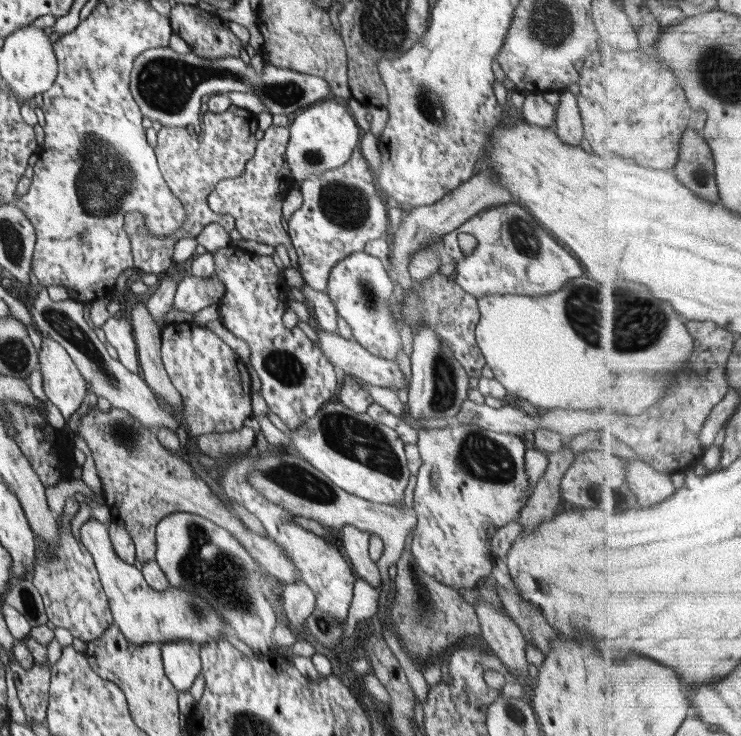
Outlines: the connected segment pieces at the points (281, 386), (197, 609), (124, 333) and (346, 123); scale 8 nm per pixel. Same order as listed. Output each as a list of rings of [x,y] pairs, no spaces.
[[[233,245],[229,249],[219,249],[212,253],[215,260],[215,275],[223,280],[224,296],[219,305],[219,318],[232,332],[242,338],[250,346],[251,367],[260,377],[260,395],[266,401],[269,409],[291,430],[304,424],[312,418],[322,405],[334,402],[336,389],[340,381],[340,373],[328,360],[322,349],[314,344],[300,327],[286,328],[283,323],[283,314],[288,309],[288,286],[283,271],[274,263],[273,256],[256,256],[250,251],[244,251]]]
[[[95,518],[88,519],[80,528],[80,540],[90,551],[95,562],[105,596],[110,604],[110,612],[118,630],[129,643],[171,643],[187,640],[203,645],[210,639],[222,638],[226,621],[200,598],[192,598],[183,588],[169,586],[166,591],[154,590],[144,578],[142,571],[124,562],[114,550],[109,537],[109,527]]]
[[[111,316],[101,328],[105,332],[106,340],[116,348],[118,360],[136,374],[140,365],[132,323],[123,317]]]
[[[338,98],[305,109],[294,118],[289,128],[290,139],[284,159],[291,168],[295,188],[306,181],[310,175],[320,175],[346,164],[361,142],[359,126],[352,112]]]

